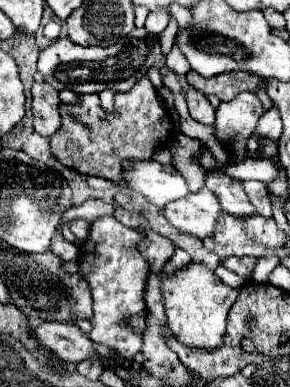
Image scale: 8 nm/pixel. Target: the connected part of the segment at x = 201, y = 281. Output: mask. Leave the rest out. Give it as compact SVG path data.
M189 264L175 276L161 276L161 290L165 298L167 326L183 346L215 350L223 344L227 312L237 300L239 290L225 286L211 270L203 268L203 264Z

